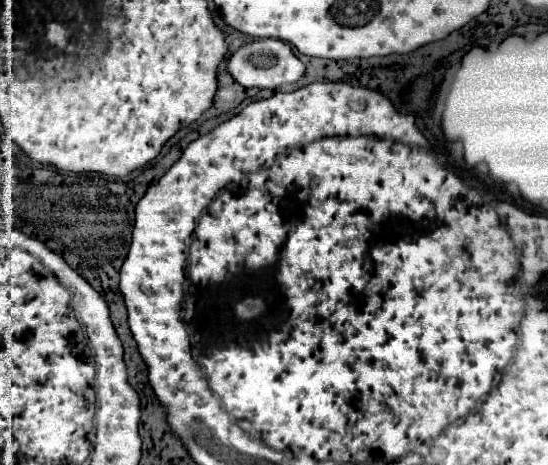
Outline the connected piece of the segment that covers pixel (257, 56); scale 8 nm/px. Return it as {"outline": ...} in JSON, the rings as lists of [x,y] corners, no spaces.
{"outline":[[[257,40],[251,44],[243,44],[227,58],[227,72],[243,88],[277,88],[281,84],[299,80],[305,72],[305,66],[301,64],[301,60],[291,52],[291,48],[285,42]]]}

